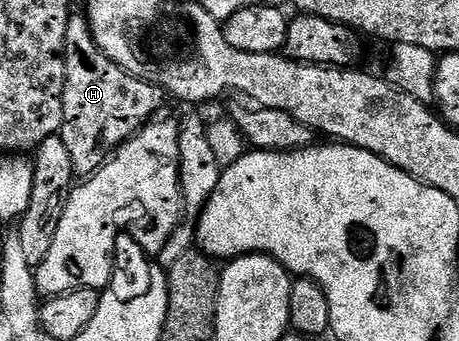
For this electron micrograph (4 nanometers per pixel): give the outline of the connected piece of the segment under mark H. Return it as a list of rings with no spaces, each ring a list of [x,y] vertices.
[[[83,17],[68,19],[64,41],[64,91],[62,92],[62,128],[58,137],[70,151],[77,175],[96,173],[115,154],[123,142],[139,134],[142,127],[157,117],[166,95],[160,87],[143,78],[130,76],[106,52],[98,48]]]

